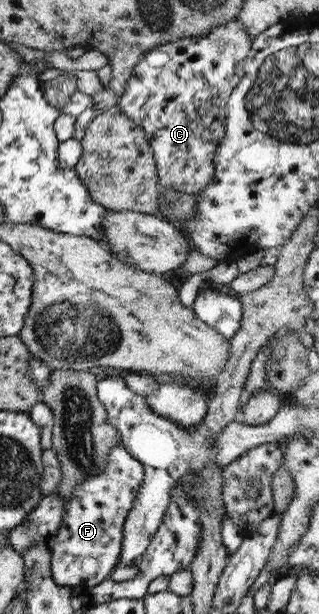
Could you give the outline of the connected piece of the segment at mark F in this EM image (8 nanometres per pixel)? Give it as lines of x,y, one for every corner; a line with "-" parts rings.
115,445
105,459
104,469
72,490
72,497
56,533
48,541
50,551
50,575
56,585
87,590
106,579
117,565
119,558
122,528
128,510
132,507
137,487
142,484
143,467
122,445

